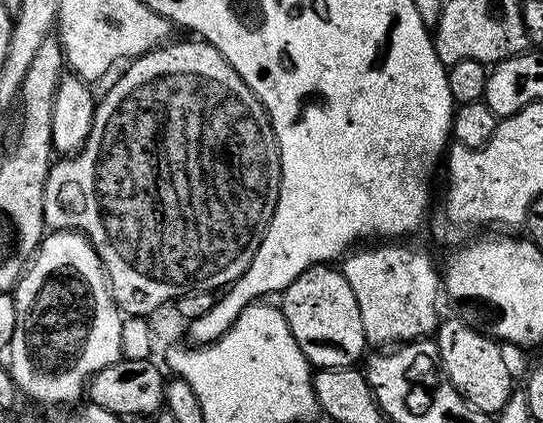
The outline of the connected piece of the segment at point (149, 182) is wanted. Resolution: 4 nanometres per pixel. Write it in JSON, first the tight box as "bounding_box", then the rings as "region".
{"bounding_box":[44,41,280,317],"region":[[[192,41],[196,43],[172,43],[161,45],[153,50],[147,51],[145,55],[137,55],[132,60],[130,69],[126,69],[126,73],[118,78],[114,86],[107,88],[103,92],[105,94],[99,96],[96,103],[96,112],[93,115],[93,125],[90,129],[89,135],[85,139],[84,146],[80,148],[77,154],[71,157],[60,157],[53,162],[48,169],[48,176],[46,177],[46,185],[44,186],[44,222],[53,232],[55,231],[77,231],[82,234],[92,243],[93,249],[97,251],[98,257],[101,258],[101,263],[104,266],[105,272],[108,275],[108,286],[112,290],[112,296],[117,305],[122,310],[123,314],[128,317],[148,317],[151,316],[151,311],[155,309],[159,303],[175,301],[182,295],[188,295],[191,291],[210,291],[215,292],[216,287],[219,289],[227,288],[229,283],[233,283],[238,277],[242,277],[244,270],[250,265],[250,261],[254,257],[254,253],[258,249],[258,245],[262,241],[262,237],[268,228],[270,217],[276,208],[278,201],[278,193],[280,192],[280,146],[276,144],[276,134],[268,120],[266,109],[258,101],[258,97],[246,85],[246,81],[242,81],[242,77],[238,77],[238,73],[226,61],[226,57],[222,57],[222,53],[218,53],[218,49],[214,49],[210,44],[203,41]]]}

